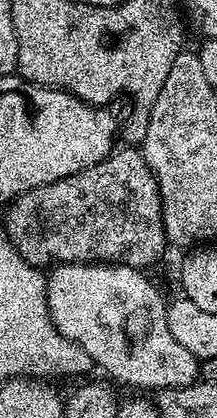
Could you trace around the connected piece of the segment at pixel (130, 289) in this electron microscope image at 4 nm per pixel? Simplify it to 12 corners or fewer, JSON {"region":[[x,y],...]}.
{"region":[[64,262],[46,275],[61,336],[140,391],[194,386],[142,270]]}

